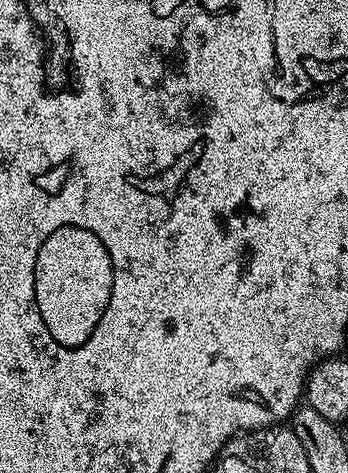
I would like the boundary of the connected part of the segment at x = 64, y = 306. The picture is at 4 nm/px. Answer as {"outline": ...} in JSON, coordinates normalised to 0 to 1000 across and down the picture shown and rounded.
{"outline":[[[181,478],[181,486],[158,486],[158,495],[147,495],[147,503],[135,503],[135,512],[124,512],[124,520],[112,520],[112,545],[101,545],[101,638],[112,664],[124,672],[124,689],[135,689],[135,698],[147,698],[147,715],[158,715],[158,723],[170,723],[187,736],[221,736],[239,723],[250,723],[261,715],[261,706],[273,698],[273,689],[284,689],[284,672],[296,672],[293,653],[319,630],[319,545],[307,537],[307,520],[284,518],[256,488],[230,490],[216,486],[216,478]]]}

